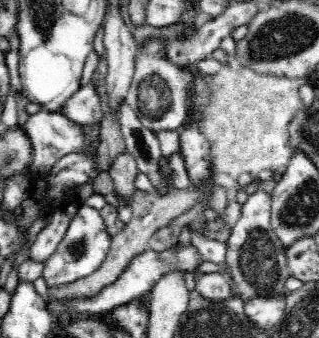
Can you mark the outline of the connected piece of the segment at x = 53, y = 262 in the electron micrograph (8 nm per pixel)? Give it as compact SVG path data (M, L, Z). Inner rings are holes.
M81 205L77 215L71 219L64 239L59 243L57 251L44 261L44 277L47 287L73 283L83 279L99 269L109 254L112 238L107 231L104 219L100 211L85 205Z

